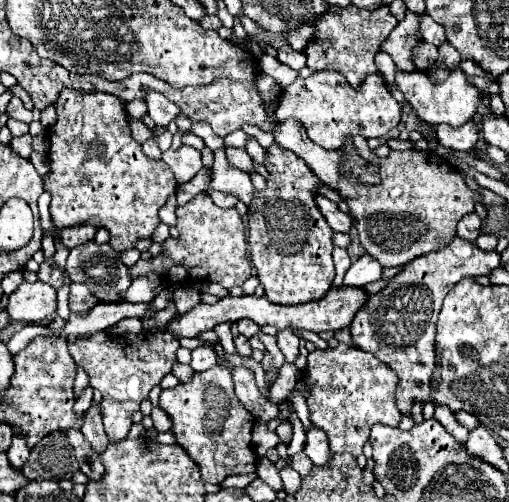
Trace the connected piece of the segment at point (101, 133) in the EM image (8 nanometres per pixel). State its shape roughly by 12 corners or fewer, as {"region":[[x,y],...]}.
{"region":[[62,90],[48,132],[54,226],[118,254],[176,192],[124,104]]}

